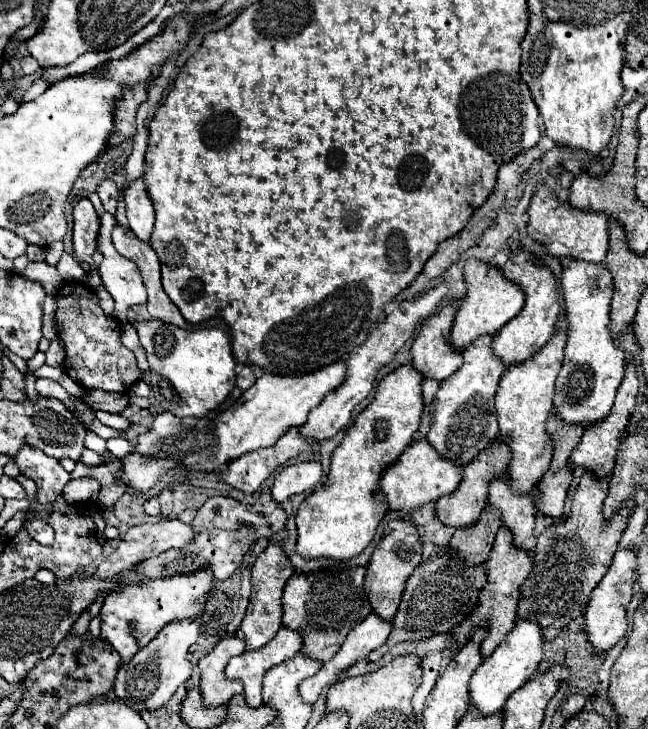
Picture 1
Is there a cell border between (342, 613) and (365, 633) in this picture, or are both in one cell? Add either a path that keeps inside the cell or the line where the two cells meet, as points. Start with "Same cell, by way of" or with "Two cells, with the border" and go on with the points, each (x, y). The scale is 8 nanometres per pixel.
Two cells, with the border (323, 663), (331, 660), (346, 641), (348, 634), (373, 613)

